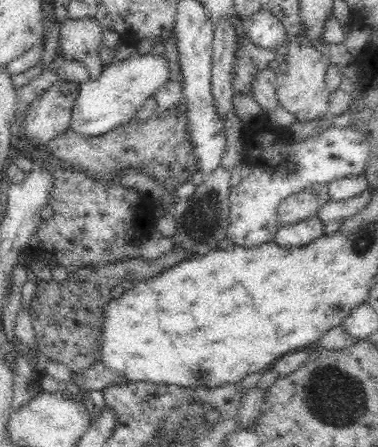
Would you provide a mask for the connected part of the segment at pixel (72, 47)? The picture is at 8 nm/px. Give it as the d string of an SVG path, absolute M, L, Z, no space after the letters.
M68 18L61 22L59 31L60 51L64 60L82 63L88 69L88 80L100 76L102 65L99 51L104 44L104 26L95 18Z

